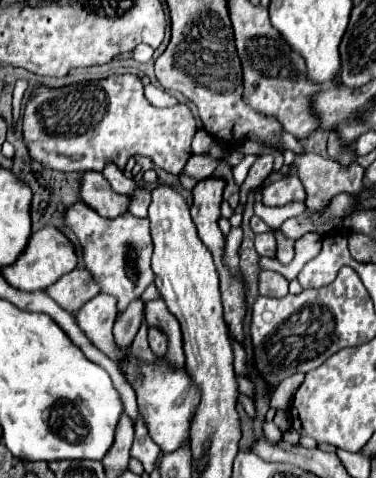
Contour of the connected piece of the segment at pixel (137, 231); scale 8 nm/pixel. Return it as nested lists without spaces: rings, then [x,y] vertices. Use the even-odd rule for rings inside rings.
[[[75,203],[67,215],[67,225],[73,229],[73,233],[77,235],[77,239],[81,241],[81,247],[83,247],[83,259],[85,259],[85,265],[87,269],[93,273],[95,281],[101,285],[101,291],[103,293],[109,293],[109,295],[115,295],[119,299],[119,311],[123,311],[133,299],[141,297],[143,289],[153,283],[155,279],[155,273],[151,271],[151,235],[149,235],[149,219],[139,219],[139,217],[133,217],[131,213],[125,213],[117,219],[103,219],[97,211],[93,211],[91,207],[87,207],[85,203]],[[127,247],[133,247],[137,251],[137,283],[133,283],[129,277],[127,277]]]

